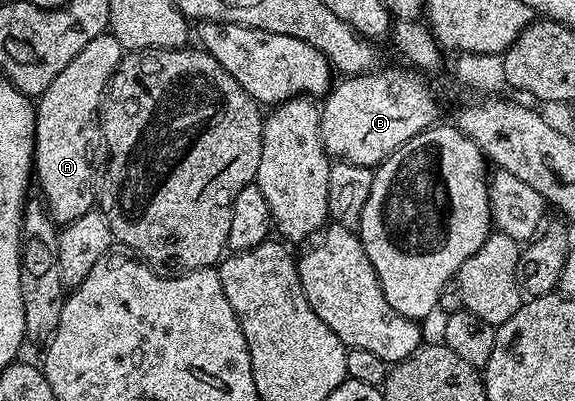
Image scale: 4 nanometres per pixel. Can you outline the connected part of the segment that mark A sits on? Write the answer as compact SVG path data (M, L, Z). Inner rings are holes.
M111 34L91 38L59 75L55 82L43 90L43 94L36 97L35 107L37 121L35 122L35 146L33 147L33 171L35 180L41 183L40 195L43 203L49 209L50 216L58 225L70 224L75 218L94 211L95 208L95 176L93 180L93 143L99 140L99 117L103 112L103 101L107 95L109 80L113 77L113 71L119 66L123 49L120 42Z

